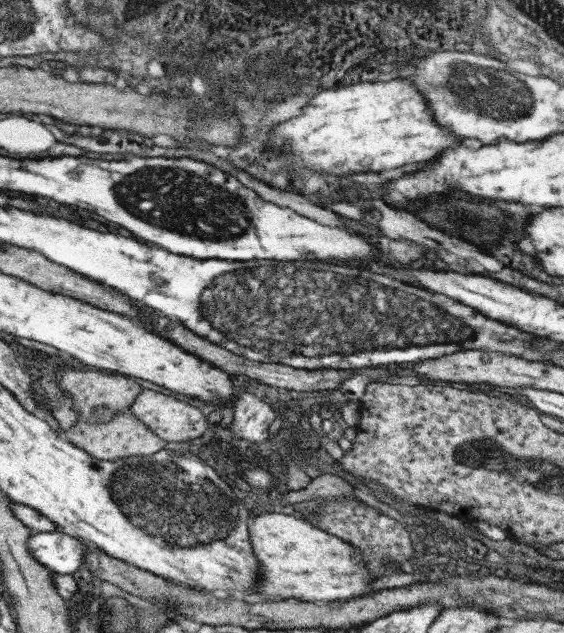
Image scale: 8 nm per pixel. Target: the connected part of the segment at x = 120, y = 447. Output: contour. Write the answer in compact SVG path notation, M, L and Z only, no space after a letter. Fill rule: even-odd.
M43 405L34 416L47 422L47 425L55 430L64 441L75 444L77 448L81 448L81 450L91 452L96 459L113 461L117 460L117 458L129 456L156 456L156 452L163 450L165 444L169 443L165 442L165 440L161 440L155 432L151 432L151 430L145 427L139 420L136 420L132 416L130 408L128 408L126 412L114 415L110 422L92 424L77 423L69 430L60 428L60 425L53 417L51 408L45 405Z

